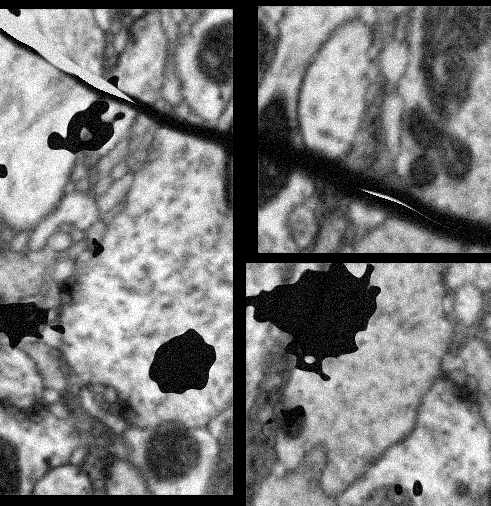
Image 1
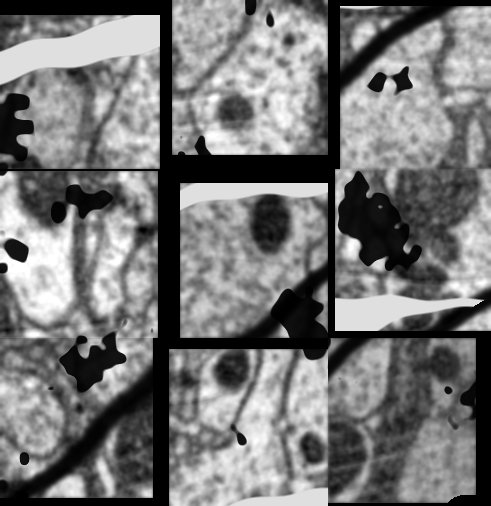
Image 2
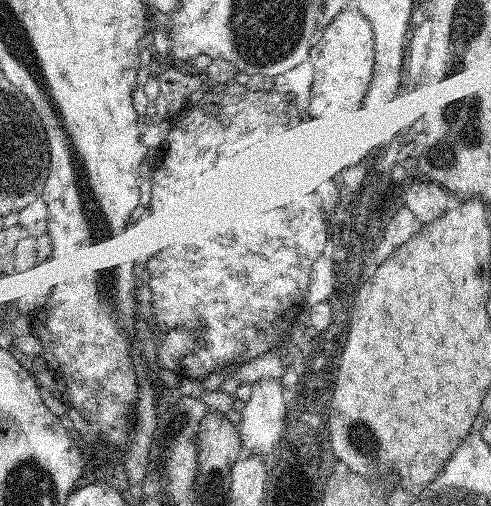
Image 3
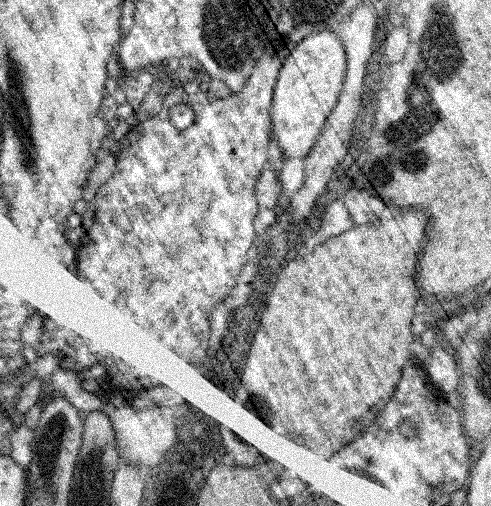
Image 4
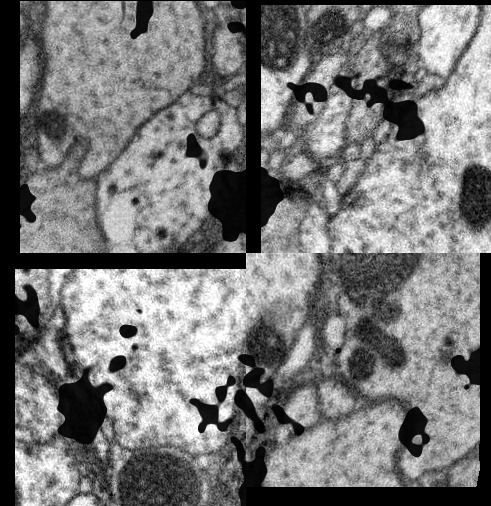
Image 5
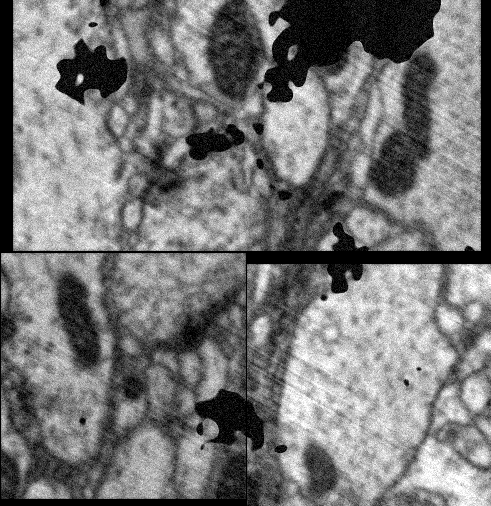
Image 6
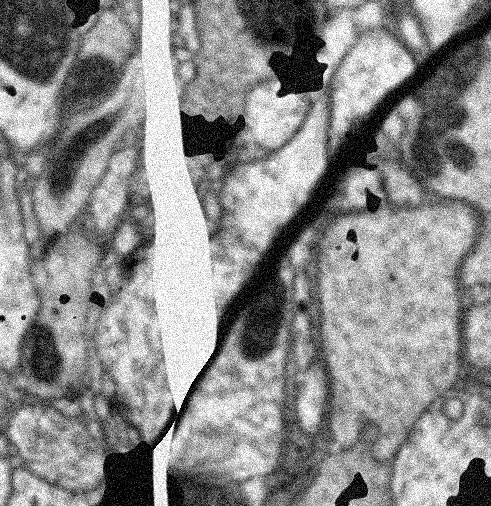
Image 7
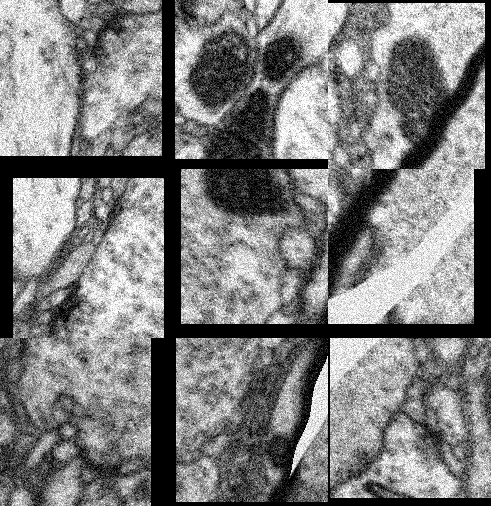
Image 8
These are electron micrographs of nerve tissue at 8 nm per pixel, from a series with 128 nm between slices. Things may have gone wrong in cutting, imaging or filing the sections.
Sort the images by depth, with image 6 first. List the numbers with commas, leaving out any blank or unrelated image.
6, 3, 4, 8, 1, 2, 5, 7

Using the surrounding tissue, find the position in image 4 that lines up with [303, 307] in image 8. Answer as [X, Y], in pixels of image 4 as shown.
[269, 249]

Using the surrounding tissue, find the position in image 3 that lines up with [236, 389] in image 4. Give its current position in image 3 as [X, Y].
[333, 402]

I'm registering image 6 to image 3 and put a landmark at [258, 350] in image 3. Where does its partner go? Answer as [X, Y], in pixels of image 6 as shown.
[201, 344]

